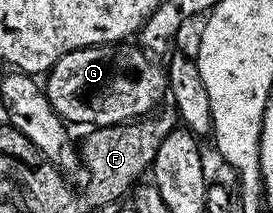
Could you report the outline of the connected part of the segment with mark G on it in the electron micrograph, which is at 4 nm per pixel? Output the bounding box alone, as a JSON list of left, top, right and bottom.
[44,42,168,128]

